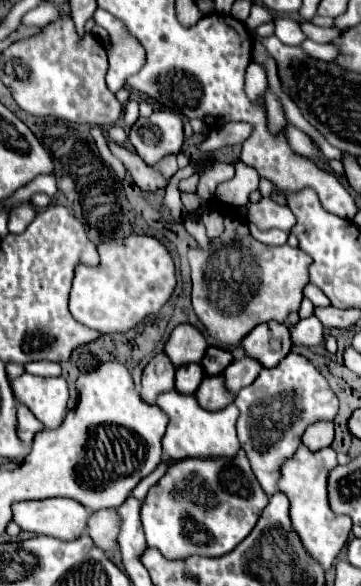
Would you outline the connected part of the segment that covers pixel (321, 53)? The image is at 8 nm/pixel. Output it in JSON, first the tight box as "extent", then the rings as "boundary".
{"extent":[300,39,340,62],"boundary":[[[304,39],[304,43],[300,45],[300,49],[304,51],[304,55],[326,62],[332,62],[338,56],[338,53],[340,53],[336,47],[332,47],[328,43],[314,43],[310,39]]]}

